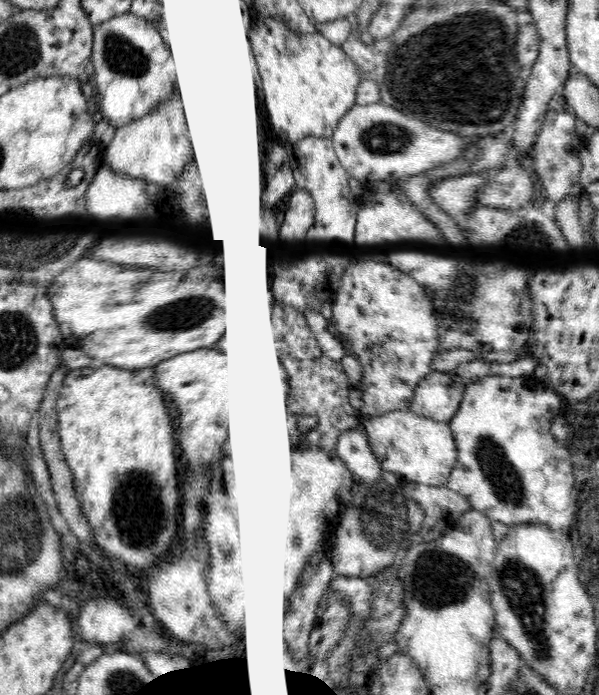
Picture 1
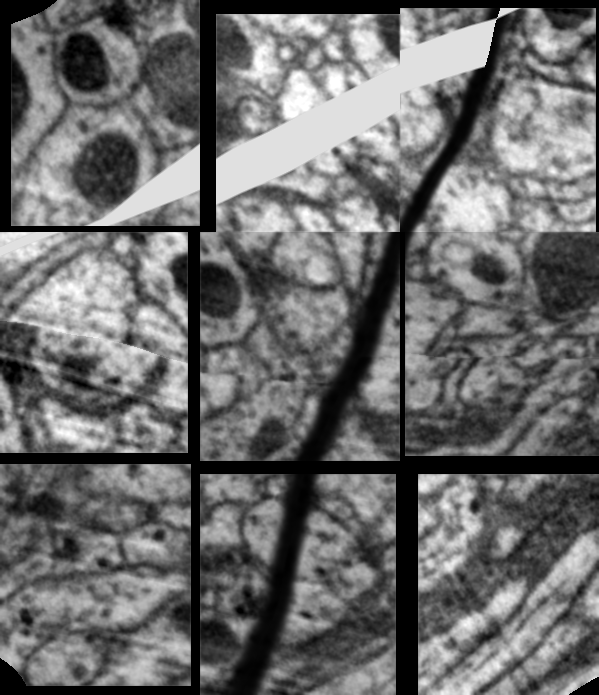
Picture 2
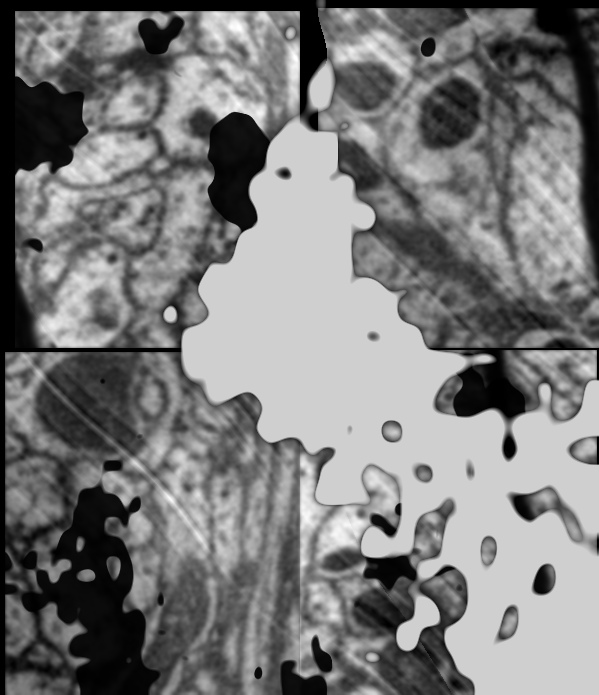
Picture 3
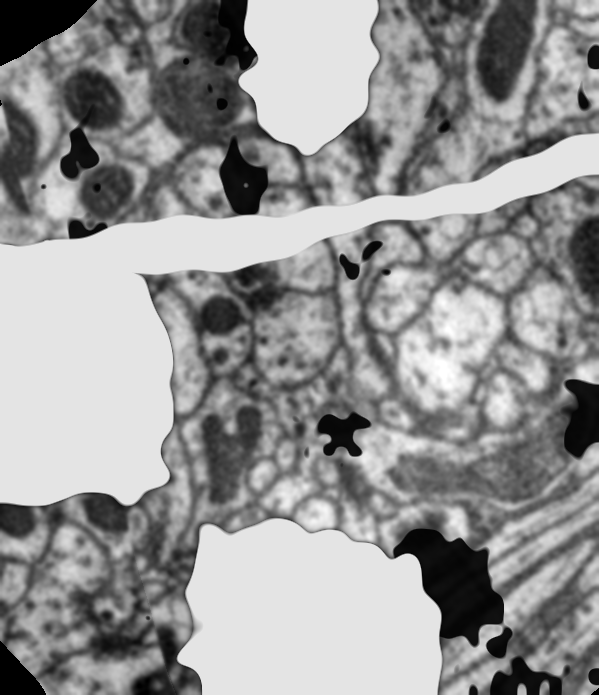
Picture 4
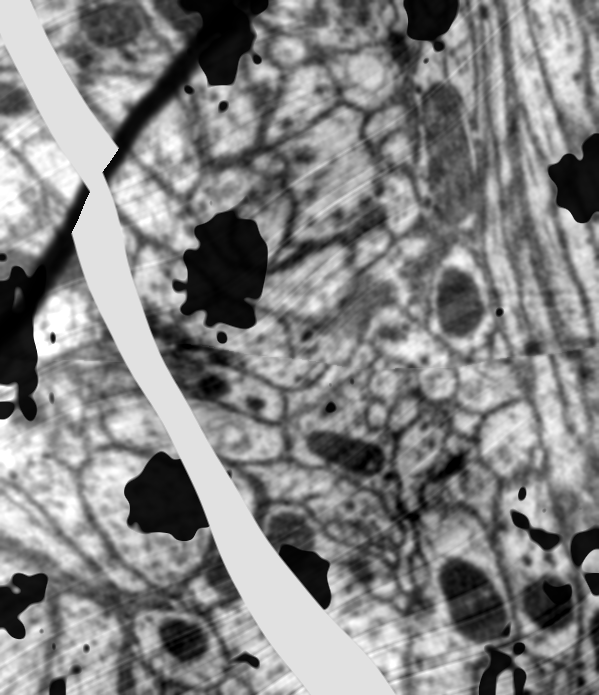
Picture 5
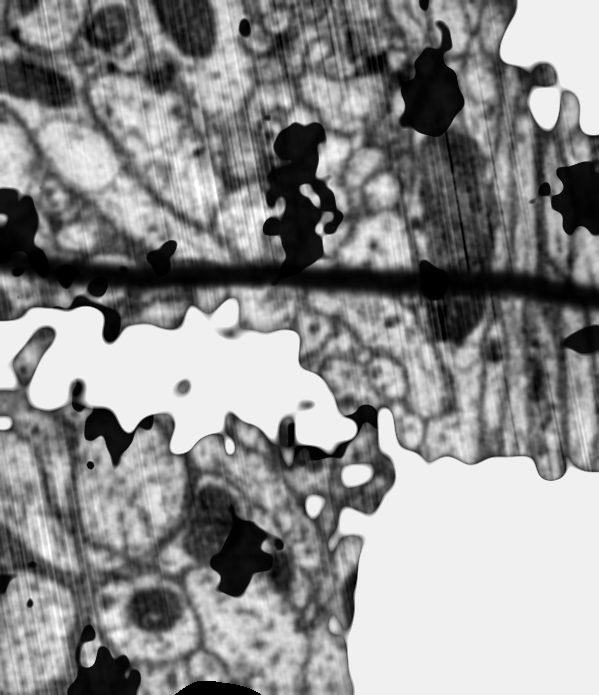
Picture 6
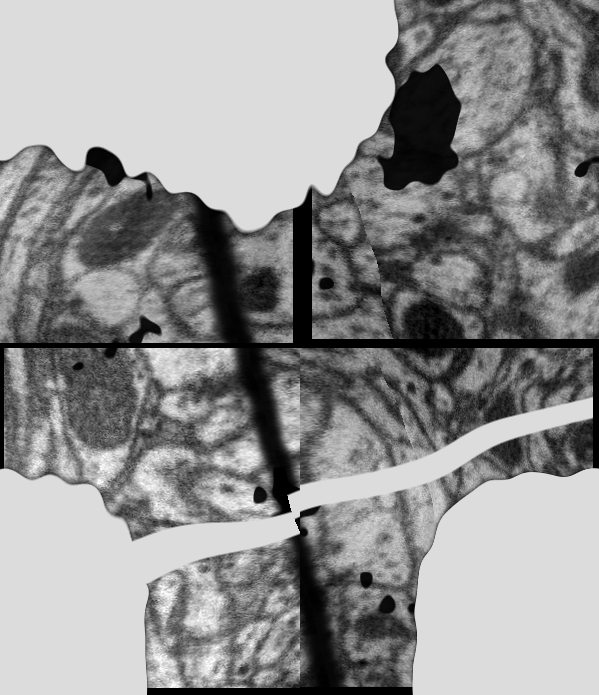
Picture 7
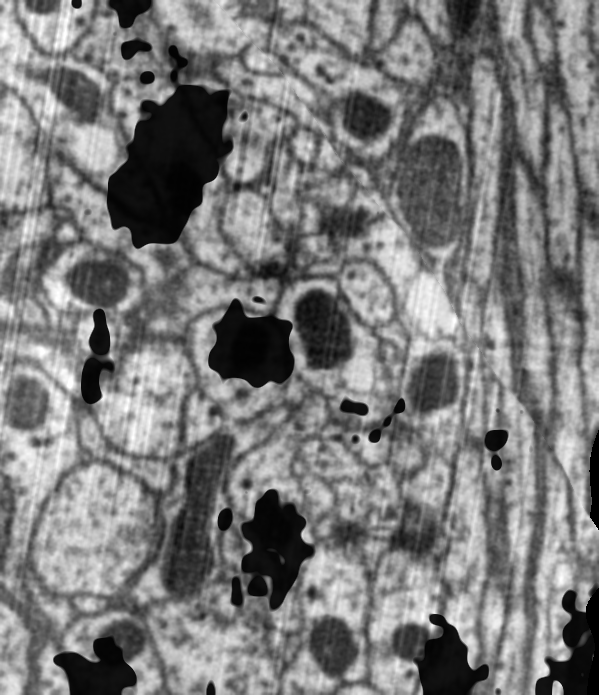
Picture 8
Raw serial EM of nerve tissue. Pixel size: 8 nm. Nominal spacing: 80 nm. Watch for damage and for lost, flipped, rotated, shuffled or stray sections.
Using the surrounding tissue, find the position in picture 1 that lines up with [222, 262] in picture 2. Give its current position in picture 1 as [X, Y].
[171, 293]

